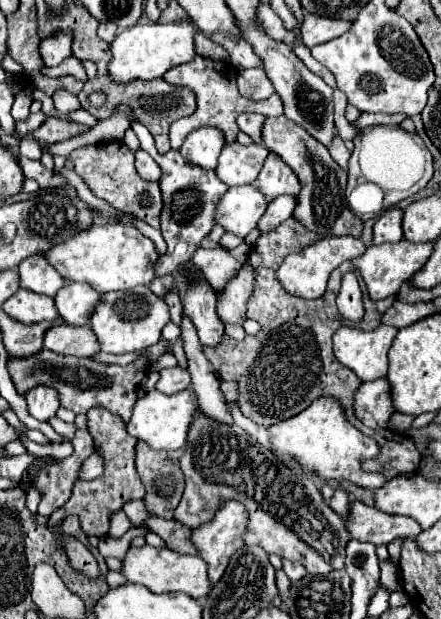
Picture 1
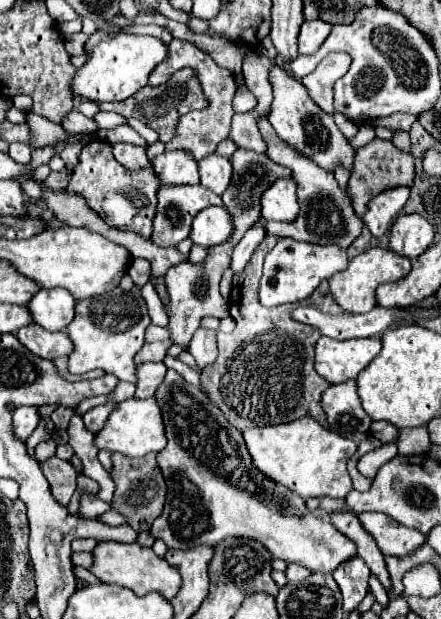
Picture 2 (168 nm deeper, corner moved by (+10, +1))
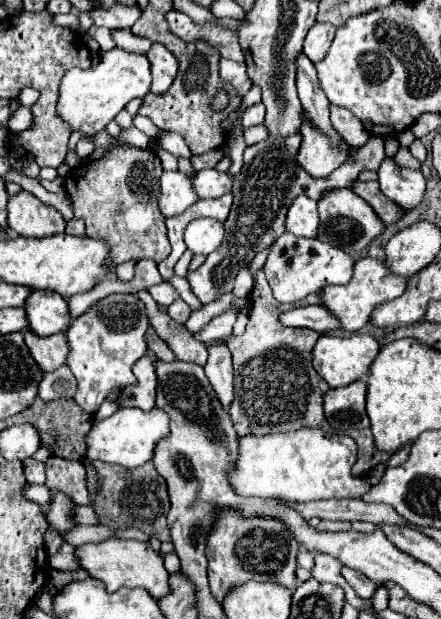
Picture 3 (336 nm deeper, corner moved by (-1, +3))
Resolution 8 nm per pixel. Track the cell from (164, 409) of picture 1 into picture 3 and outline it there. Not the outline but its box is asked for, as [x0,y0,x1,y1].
[86,407,168,467]

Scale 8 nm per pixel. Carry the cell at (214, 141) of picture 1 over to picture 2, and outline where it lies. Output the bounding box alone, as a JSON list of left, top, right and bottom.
[151,151,197,187]

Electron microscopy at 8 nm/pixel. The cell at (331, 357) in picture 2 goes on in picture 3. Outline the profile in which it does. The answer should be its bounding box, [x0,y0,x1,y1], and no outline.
[312,333,380,389]

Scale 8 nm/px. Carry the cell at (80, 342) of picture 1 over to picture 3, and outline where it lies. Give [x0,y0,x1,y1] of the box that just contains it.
[24,331,68,373]

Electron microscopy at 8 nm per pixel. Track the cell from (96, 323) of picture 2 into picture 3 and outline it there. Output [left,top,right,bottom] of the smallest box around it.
[66,293,150,415]

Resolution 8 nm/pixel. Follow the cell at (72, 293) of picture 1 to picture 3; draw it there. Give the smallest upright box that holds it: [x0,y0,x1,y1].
[24,291,72,337]

